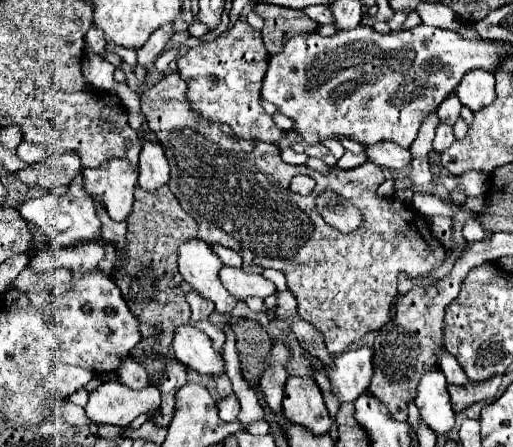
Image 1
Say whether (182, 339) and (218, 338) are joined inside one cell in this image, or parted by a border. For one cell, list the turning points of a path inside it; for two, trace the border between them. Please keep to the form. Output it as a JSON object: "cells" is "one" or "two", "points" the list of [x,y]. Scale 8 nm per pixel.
{"cells":"two","points":[[189,322],[194,328],[205,332],[211,338],[213,348],[218,353],[222,353]]}

